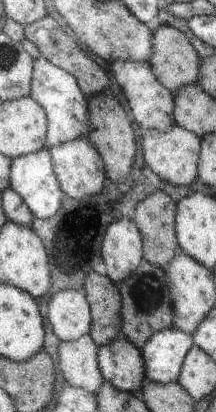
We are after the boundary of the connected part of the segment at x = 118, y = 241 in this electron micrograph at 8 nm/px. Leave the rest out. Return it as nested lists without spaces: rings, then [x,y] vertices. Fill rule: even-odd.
[[[120,217],[105,231],[101,246],[105,276],[118,284],[125,280],[143,260],[143,243],[136,222]]]

